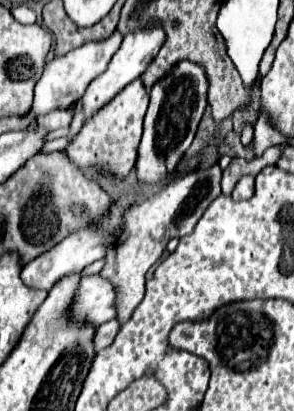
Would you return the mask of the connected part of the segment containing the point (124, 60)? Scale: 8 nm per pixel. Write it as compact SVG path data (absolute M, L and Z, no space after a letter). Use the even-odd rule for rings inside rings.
M155 24L155 26L147 26L147 28L143 28L143 30L137 30L137 32L133 32L133 34L125 34L125 36L123 36L123 42L121 42L119 50L113 54L113 58L111 58L107 70L105 70L101 76L97 76L97 78L87 86L87 92L85 92L85 96L83 96L83 116L85 116L85 120L89 120L91 116L95 116L97 110L101 110L101 108L103 108L107 102L111 102L129 82L133 82L135 78L139 78L139 76L145 72L145 68L149 66L149 62L151 62L151 60L155 58L155 54L159 52L163 40L165 40L165 32L163 32L163 28L157 26L157 24Z

